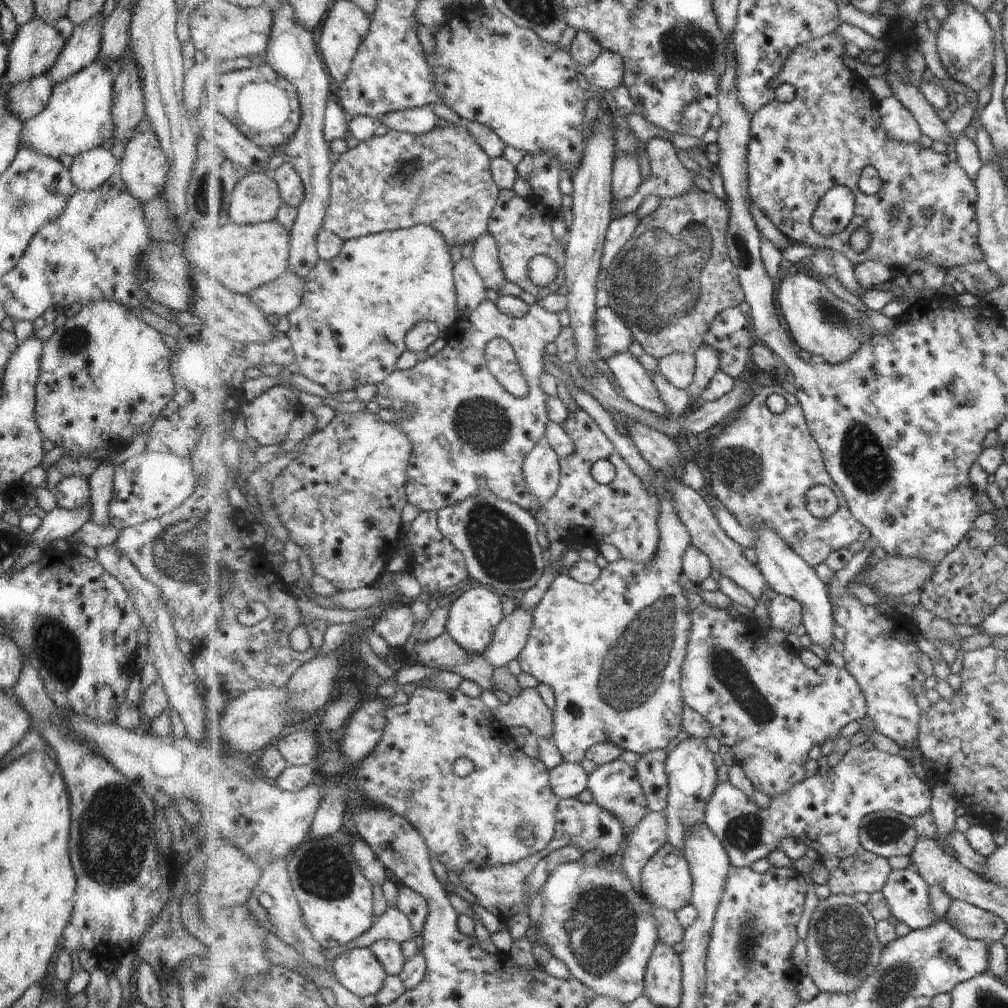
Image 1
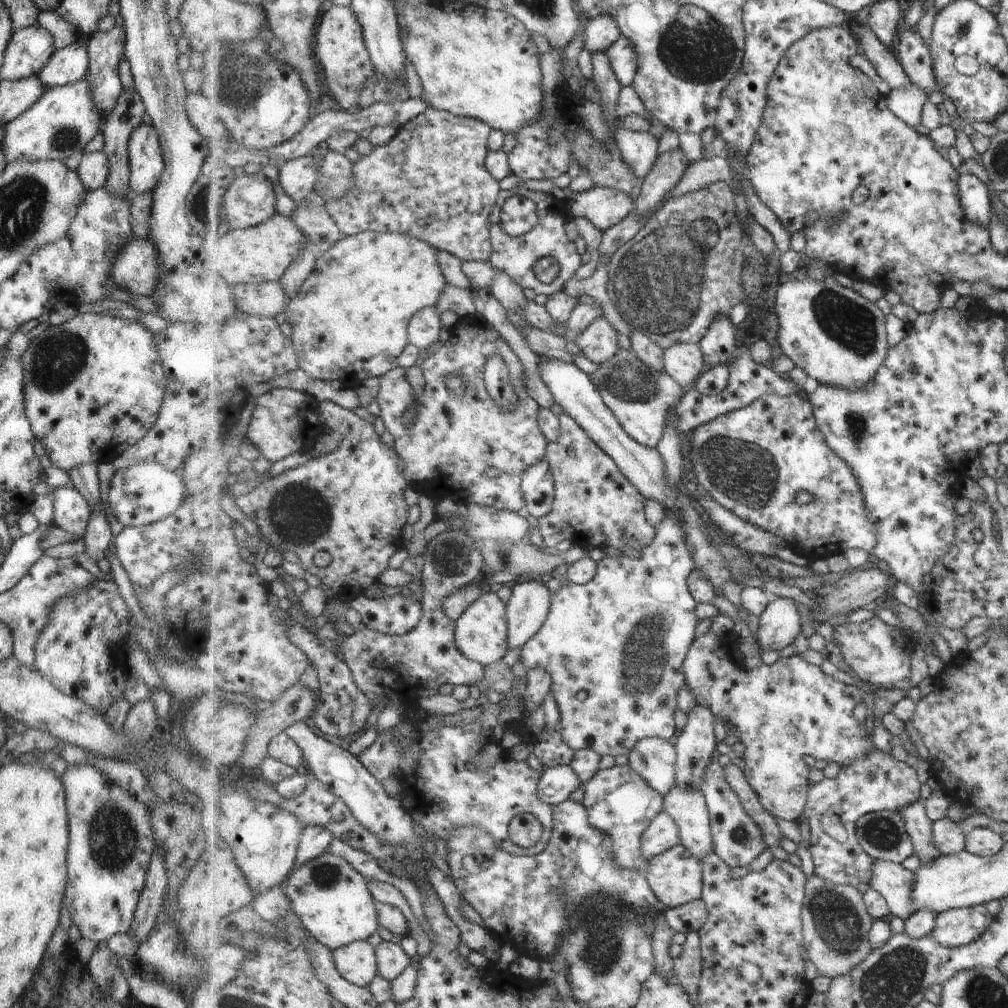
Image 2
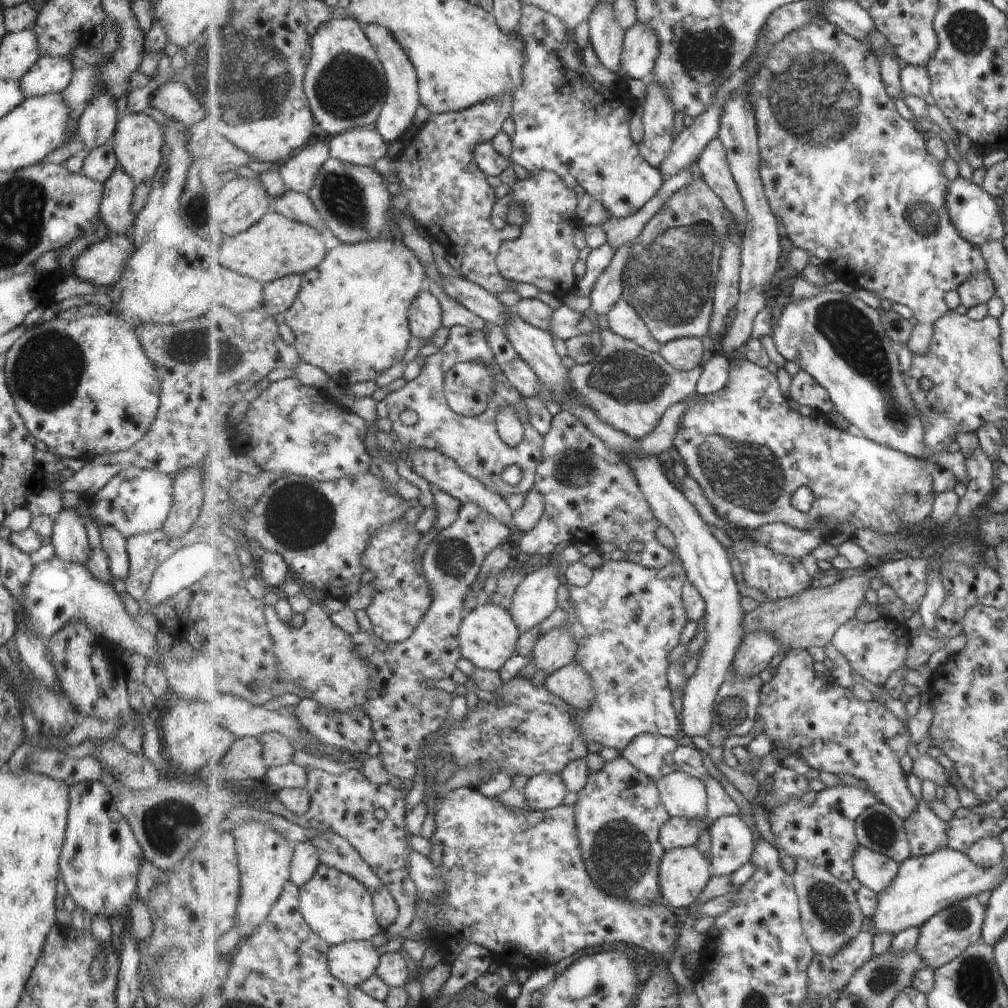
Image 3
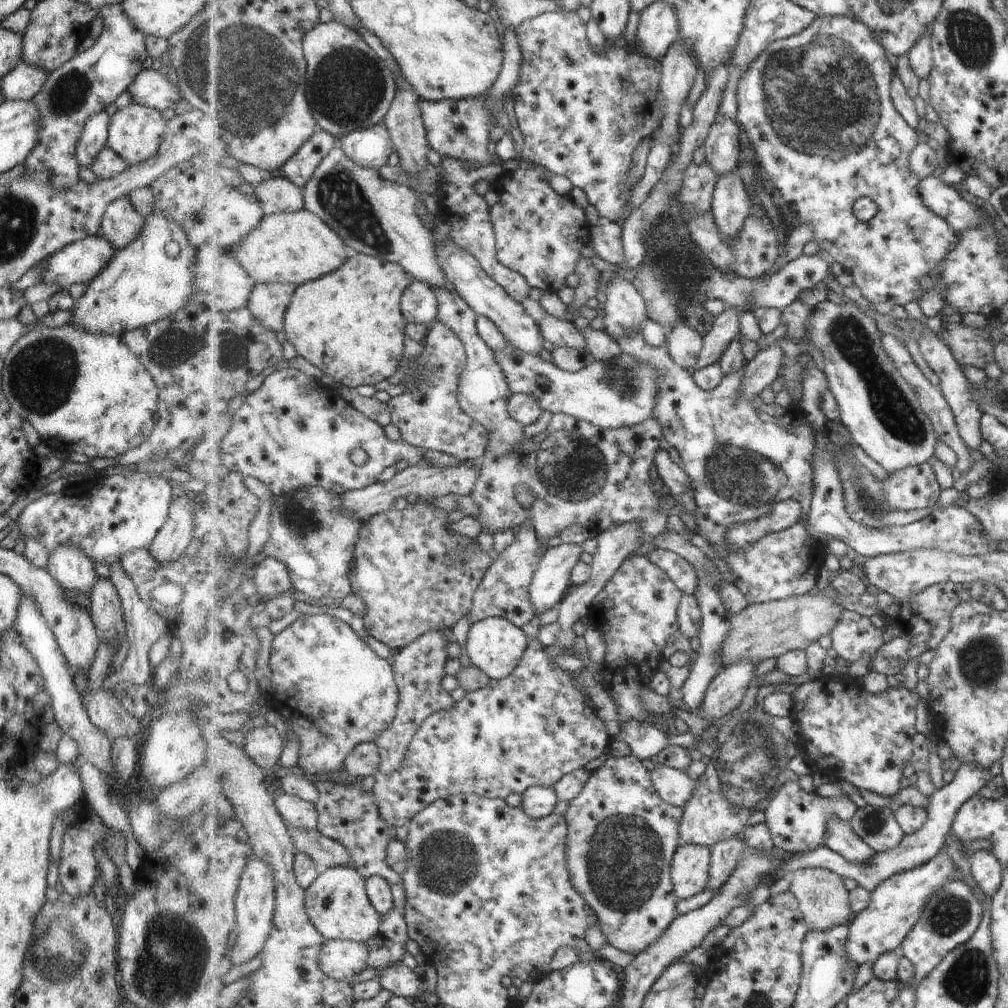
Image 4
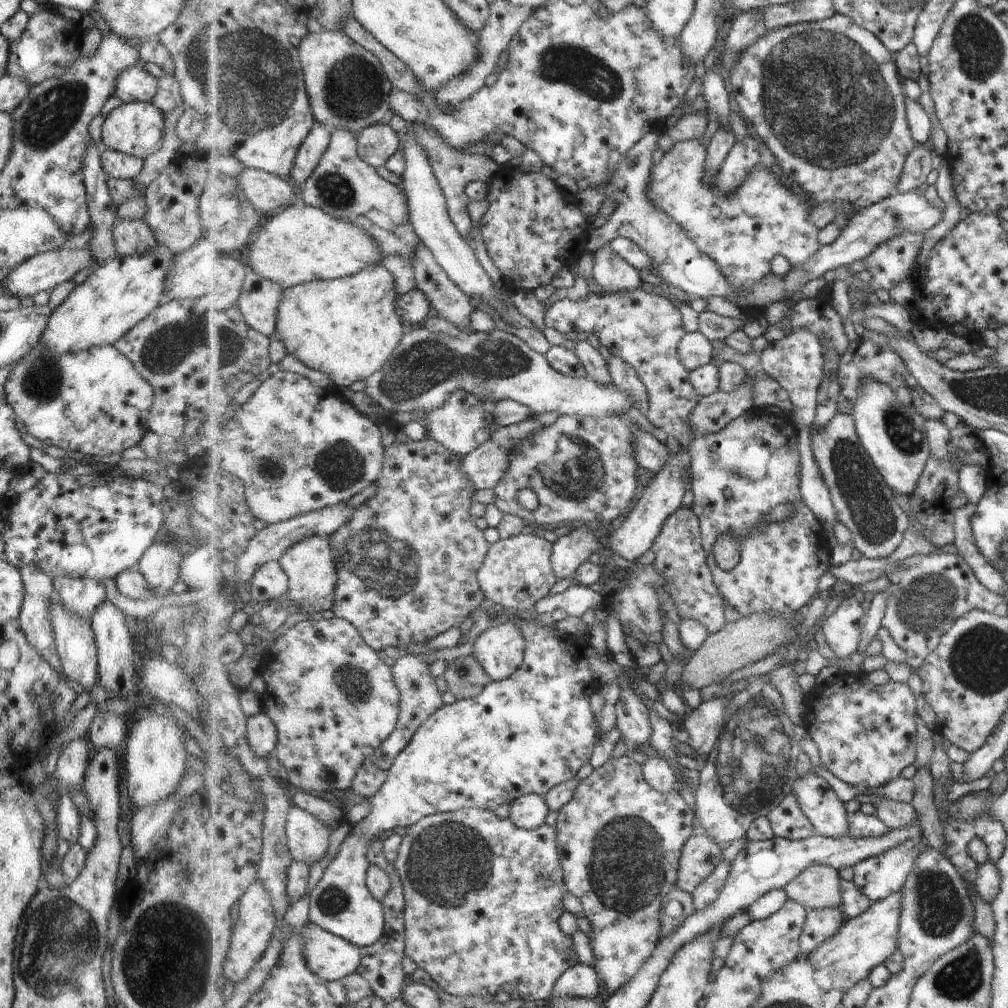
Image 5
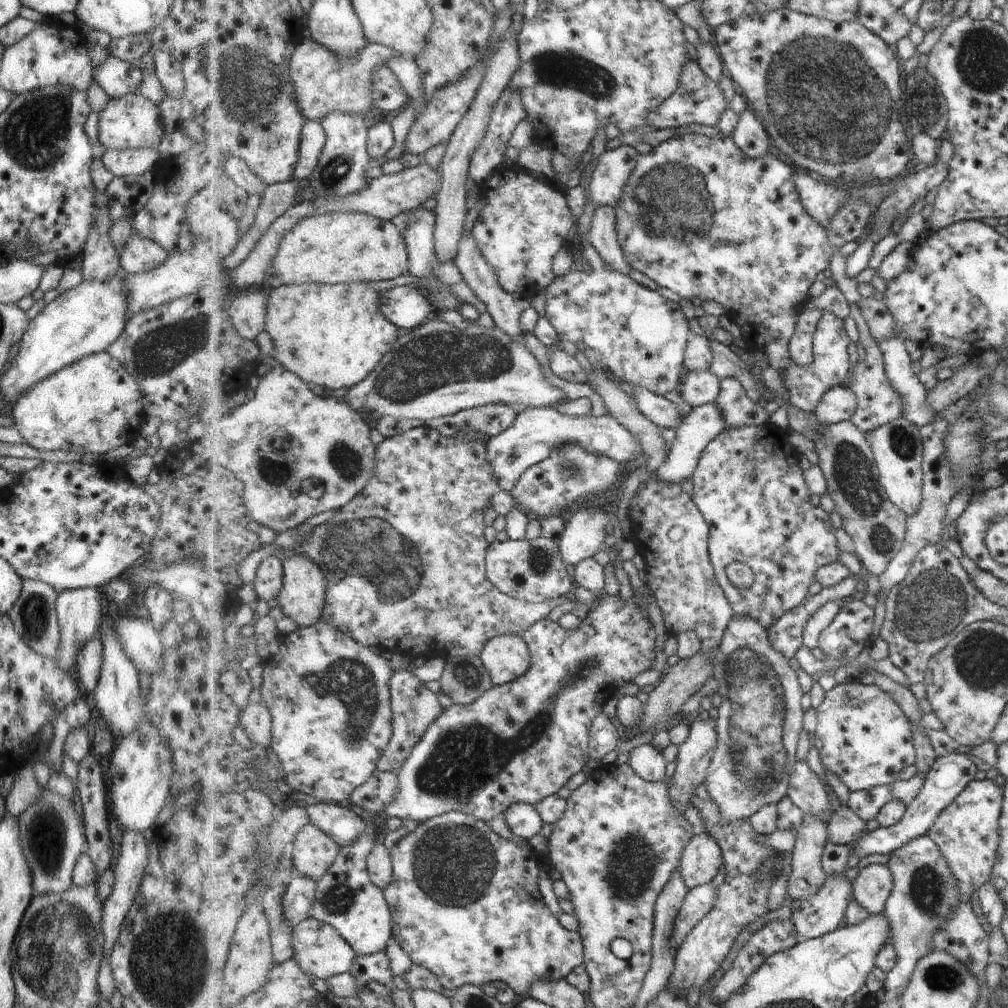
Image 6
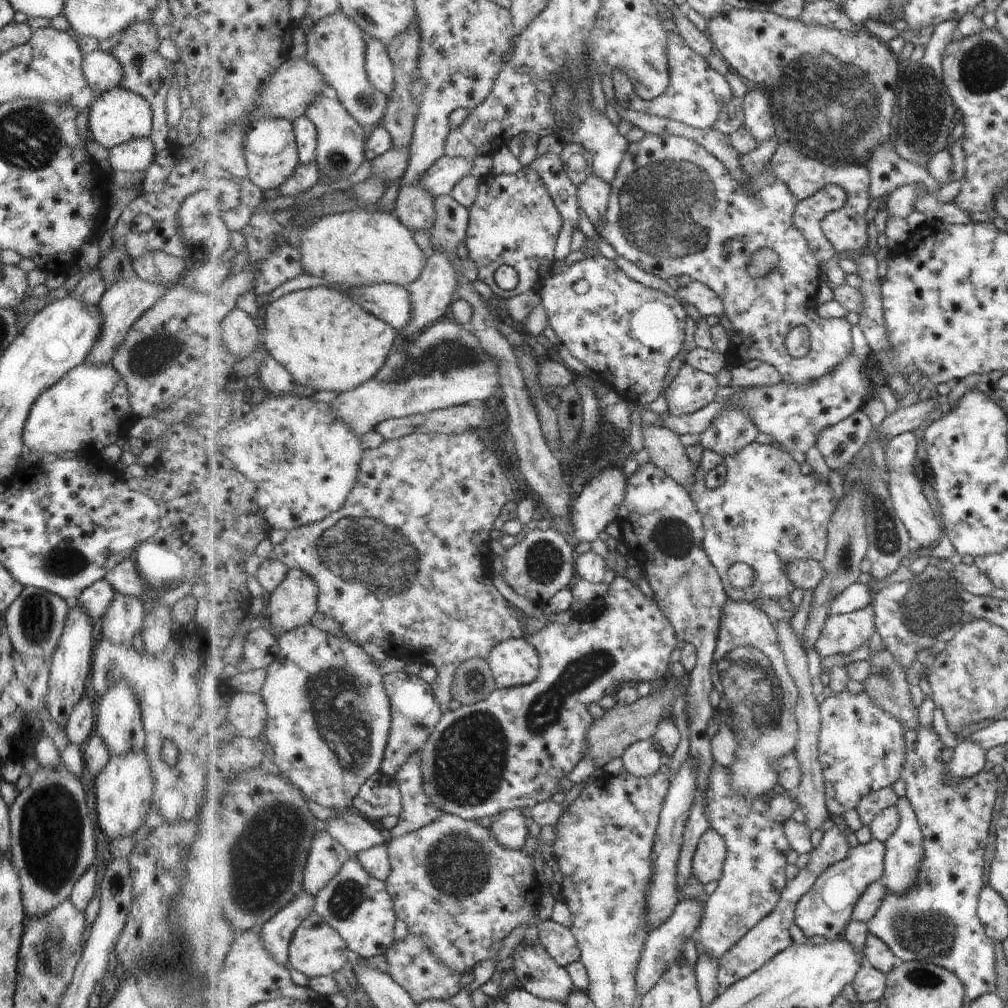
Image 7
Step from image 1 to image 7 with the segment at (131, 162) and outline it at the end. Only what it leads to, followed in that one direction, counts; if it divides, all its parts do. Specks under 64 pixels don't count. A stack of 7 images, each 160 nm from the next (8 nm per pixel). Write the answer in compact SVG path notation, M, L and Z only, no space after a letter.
M123 87L101 91L88 106L88 130L91 138L108 150L119 143L137 137L148 137L152 125L150 104L137 93Z

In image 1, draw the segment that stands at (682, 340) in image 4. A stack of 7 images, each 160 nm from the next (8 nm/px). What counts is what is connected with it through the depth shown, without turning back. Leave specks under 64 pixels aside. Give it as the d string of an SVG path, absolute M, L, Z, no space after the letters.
M671 354L658 360L659 374L682 390L693 385L697 368L696 356L691 354Z

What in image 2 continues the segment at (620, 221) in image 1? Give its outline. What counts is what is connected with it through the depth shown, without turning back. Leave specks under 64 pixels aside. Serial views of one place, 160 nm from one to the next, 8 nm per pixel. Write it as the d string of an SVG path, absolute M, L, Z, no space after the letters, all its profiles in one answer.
M680 148L658 156L653 169L644 179L642 194L635 202L635 210L647 214L657 210L668 194L686 174L686 166L690 166L687 154Z

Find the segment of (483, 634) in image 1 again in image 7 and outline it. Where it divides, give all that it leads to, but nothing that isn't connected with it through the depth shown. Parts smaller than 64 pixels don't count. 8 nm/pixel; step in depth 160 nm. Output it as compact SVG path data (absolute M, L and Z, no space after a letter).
M527 638L500 642L487 661L499 689L531 684L537 680L541 668L539 651Z

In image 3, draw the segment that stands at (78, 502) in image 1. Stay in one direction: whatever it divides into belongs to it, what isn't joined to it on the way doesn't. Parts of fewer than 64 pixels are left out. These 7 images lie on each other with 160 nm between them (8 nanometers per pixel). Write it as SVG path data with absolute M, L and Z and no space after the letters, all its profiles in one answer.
M61 509L52 522L50 544L54 555L68 563L84 565L90 549L81 518L73 509Z

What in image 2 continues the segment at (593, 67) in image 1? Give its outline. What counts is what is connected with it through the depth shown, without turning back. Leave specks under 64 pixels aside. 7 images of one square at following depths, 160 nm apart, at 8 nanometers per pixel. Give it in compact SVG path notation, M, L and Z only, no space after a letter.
M619 38L607 50L607 56L609 56L611 68L613 68L613 72L615 72L615 76L617 76L621 85L633 87L635 74L638 70L637 54L633 50L633 44L627 42L627 38Z

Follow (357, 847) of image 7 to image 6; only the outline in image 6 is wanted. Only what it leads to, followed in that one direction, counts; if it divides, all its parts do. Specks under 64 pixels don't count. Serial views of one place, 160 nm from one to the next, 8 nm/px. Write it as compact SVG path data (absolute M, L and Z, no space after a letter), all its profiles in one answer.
M321 803L305 808L310 822L340 846L356 843L366 831L365 822L344 804Z

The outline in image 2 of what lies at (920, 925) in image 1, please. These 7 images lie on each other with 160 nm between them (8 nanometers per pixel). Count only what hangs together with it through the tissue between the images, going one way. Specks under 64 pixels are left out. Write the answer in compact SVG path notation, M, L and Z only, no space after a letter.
M875 860L874 877L869 888L877 890L887 900L892 915L905 922L911 919L918 910L914 898L915 880L917 880L916 872L910 872L901 863Z

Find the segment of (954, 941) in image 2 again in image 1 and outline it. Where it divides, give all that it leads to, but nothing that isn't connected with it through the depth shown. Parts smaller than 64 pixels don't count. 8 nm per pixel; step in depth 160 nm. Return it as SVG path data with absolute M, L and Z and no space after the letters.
M958 899L952 900L948 920L967 939L989 939L995 942L1002 938L1007 929L997 914Z

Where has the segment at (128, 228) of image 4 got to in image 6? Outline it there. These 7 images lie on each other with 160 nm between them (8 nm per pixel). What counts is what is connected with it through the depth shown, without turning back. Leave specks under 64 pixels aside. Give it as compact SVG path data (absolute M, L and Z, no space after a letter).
M132 234L119 253L119 268L127 275L144 273L159 266L168 256L162 246Z

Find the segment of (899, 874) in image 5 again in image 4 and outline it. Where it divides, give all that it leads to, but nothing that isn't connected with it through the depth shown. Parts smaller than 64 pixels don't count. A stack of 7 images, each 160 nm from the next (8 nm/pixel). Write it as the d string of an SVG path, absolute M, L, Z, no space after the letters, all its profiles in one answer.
M963 763L954 773L952 781L940 789L937 789L937 792L928 798L929 802L927 809L929 818L927 819L926 824L923 825L923 828L918 830L917 833L905 835L903 840L899 843L899 846L896 846L894 849L888 850L887 852L875 853L875 856L871 857L870 861L856 863L847 860L844 856L841 856L827 846L819 847L807 854L790 854L788 864L778 873L772 875L774 882L781 877L790 877L793 871L799 869L823 867L824 869L835 871L844 878L852 878L857 882L857 886L873 892L892 876L919 868L926 862L929 862L932 858L935 858L941 851L944 851L945 840L947 840L949 828L952 828L952 824L955 822L957 812L959 812L959 809L965 802L970 798L973 798L973 796L975 796L981 788L985 788L989 782L991 782L989 769L986 769L983 765L978 765L977 763Z

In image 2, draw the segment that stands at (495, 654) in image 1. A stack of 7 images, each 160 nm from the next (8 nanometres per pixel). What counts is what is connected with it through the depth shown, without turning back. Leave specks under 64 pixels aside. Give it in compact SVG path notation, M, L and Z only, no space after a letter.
M521 580L511 588L508 609L508 643L511 649L523 647L533 639L549 617L551 592L544 580Z

